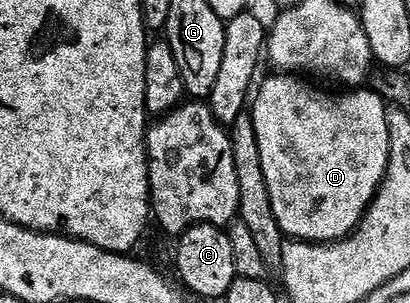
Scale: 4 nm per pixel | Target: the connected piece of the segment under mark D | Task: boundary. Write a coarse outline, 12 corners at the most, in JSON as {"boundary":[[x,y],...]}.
{"boundary":[[300,75],[251,115],[275,222],[346,240],[387,174],[390,109]]}

